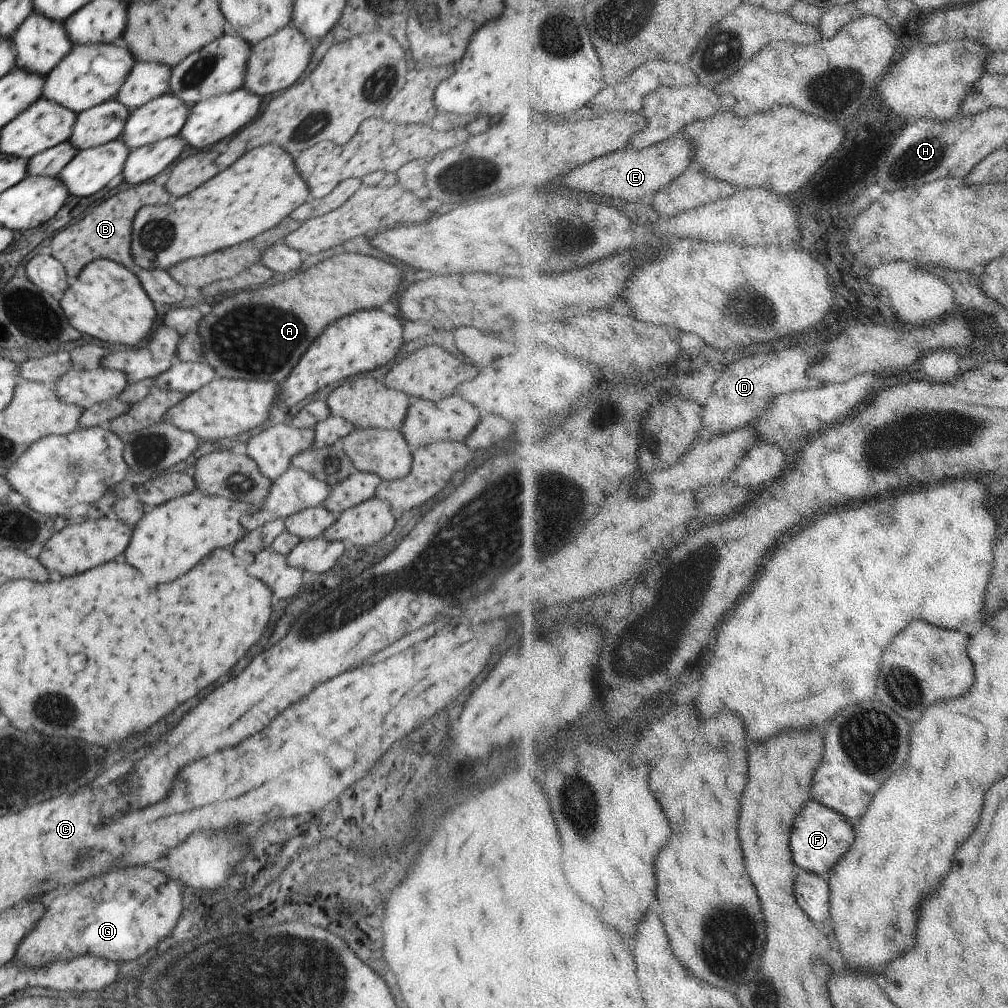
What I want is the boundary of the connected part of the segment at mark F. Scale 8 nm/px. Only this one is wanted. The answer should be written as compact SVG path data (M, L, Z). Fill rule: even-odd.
M813 799L798 817L793 832L795 861L800 870L828 876L836 869L838 862L852 850L852 846L856 842L856 836L857 829L850 823L850 818Z

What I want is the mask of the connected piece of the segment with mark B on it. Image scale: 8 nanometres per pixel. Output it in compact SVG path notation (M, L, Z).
M152 181L141 182L128 190L121 190L94 206L92 212L79 222L58 232L51 241L51 254L63 264L68 278L77 277L88 263L96 259L110 259L134 270L136 264L131 253L131 232L136 213L143 206L165 205L171 199L172 195L164 186Z

